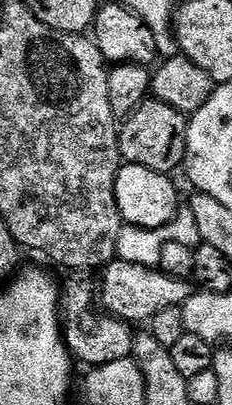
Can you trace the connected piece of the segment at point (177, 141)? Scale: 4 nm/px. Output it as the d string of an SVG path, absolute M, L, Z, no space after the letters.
M152 97L145 99L120 124L117 132L117 144L121 150L121 157L125 163L143 165L143 169L155 169L173 173L176 167L180 168L185 162L187 149L187 129L189 119L179 109L171 109L163 101Z

